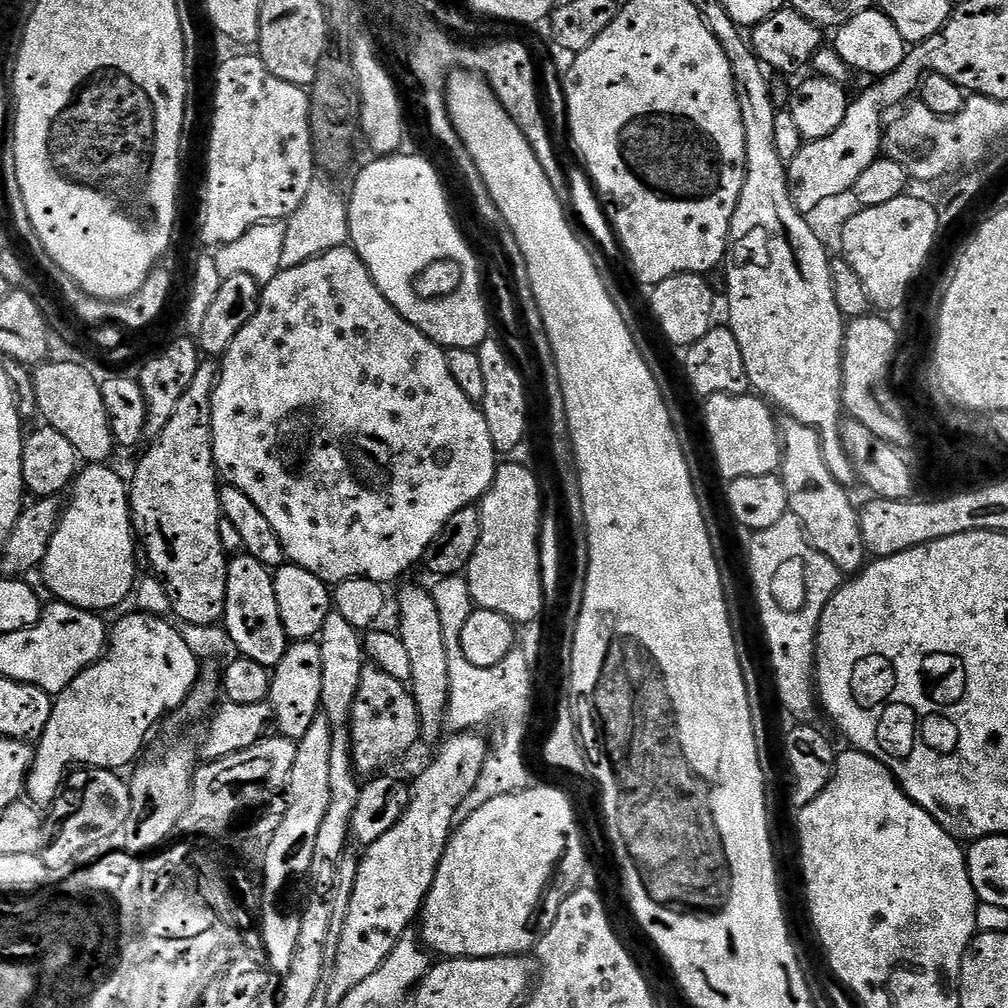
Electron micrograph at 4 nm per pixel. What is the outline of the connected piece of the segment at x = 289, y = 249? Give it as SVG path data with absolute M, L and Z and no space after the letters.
M313 180L302 206L286 221L285 246L282 248L281 268L293 268L315 256L326 254L335 248L345 247L348 238L348 206L346 196L339 192L328 180Z

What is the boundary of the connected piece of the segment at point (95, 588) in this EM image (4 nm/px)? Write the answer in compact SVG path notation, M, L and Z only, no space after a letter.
M88 466L77 475L71 489L70 497L72 501L66 504L60 517L60 523L54 530L53 537L50 538L49 549L45 552L45 558L42 563L42 571L44 570L44 580L48 583L48 588L53 592L57 601L65 604L72 604L75 608L87 608L97 614L103 613L103 608L116 608L124 599L133 595L134 589L137 587L138 575L136 576L136 552L138 556L138 540L134 535L132 527L132 508L128 505L128 489L129 485L115 472L114 469L108 468L112 466Z

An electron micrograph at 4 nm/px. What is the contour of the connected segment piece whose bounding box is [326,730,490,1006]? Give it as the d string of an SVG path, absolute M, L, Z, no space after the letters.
M460 730L452 734L448 741L445 739L439 745L441 748L437 750L436 757L417 774L416 781L411 781L411 796L400 821L363 849L358 878L354 878L354 894L350 894L350 914L346 914L346 926L342 929L342 942L338 942L338 950L330 964L330 979L326 984L329 1005L339 1006L346 994L354 990L354 986L359 986L365 978L370 978L370 974L374 974L374 970L378 970L378 966L382 966L382 962L390 958L390 950L394 950L394 946L398 946L400 939L411 929L408 927L411 926L412 919L414 924L421 915L424 899L432 889L448 840L464 808L464 800L475 790L484 769L484 761L488 759L490 744L480 735L476 730Z

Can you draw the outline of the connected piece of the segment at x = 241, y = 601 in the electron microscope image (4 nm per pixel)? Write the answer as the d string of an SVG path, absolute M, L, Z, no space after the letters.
M236 554L229 559L226 578L226 606L222 627L233 640L239 655L258 662L263 668L273 669L282 662L290 643L278 614L278 598L274 598L273 573L258 558Z

